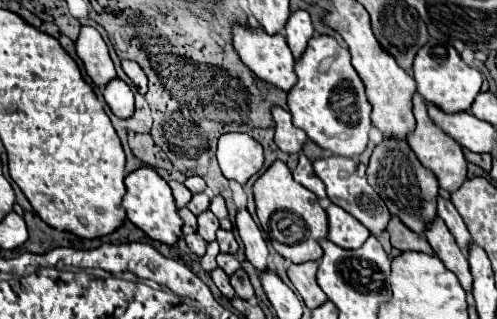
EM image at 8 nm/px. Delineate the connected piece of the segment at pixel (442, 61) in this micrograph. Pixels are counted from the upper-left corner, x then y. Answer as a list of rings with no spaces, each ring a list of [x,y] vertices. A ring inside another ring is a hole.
[[[429,40],[415,56],[413,62],[413,72],[415,72],[415,82],[417,82],[417,92],[427,100],[437,104],[439,108],[443,108],[445,112],[461,112],[461,110],[469,110],[475,96],[481,90],[481,74],[467,66],[459,52],[449,46],[449,44],[441,44],[437,40]]]

